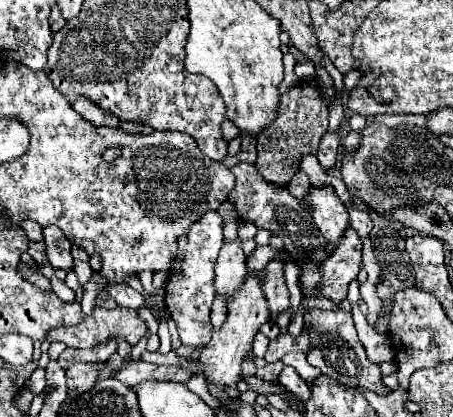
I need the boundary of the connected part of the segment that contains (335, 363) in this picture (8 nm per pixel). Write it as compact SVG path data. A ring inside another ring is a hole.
M312 309L306 315L314 315L314 351L310 351L310 355L306 355L310 365L318 367L322 373L338 379L344 385L364 387L376 395L388 395L390 393L390 389L382 383L380 369L368 361L366 351L364 351L358 335L356 335L350 313L338 311L338 315L332 315L332 313L326 313L320 309Z

